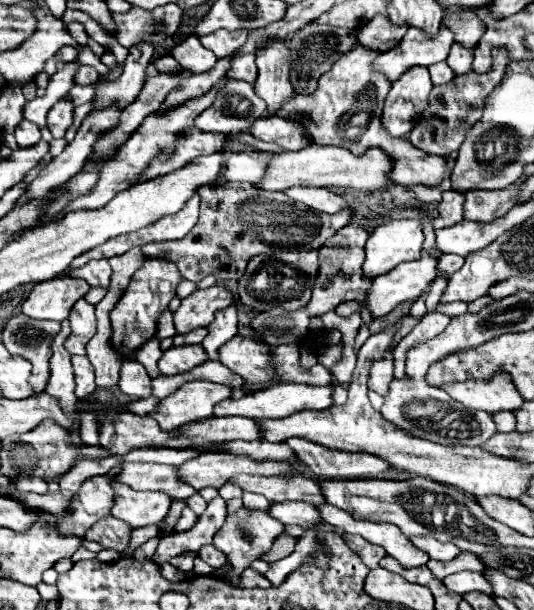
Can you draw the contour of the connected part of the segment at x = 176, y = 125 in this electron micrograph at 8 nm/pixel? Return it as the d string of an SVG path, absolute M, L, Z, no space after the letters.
M223 78L201 98L193 98L193 100L187 100L179 106L167 108L159 114L147 116L143 120L143 124L123 144L123 156L119 156L119 160L115 160L115 164L107 164L107 168L103 168L103 180L99 180L99 184L95 186L95 192L91 192L91 196L83 196L83 200L75 200L75 204L71 204L71 208L67 208L67 210L71 212L71 210L79 210L79 208L99 208L99 206L107 204L115 194L131 188L135 184L135 180L141 180L141 176L147 170L151 158L155 158L159 154L169 154L171 156L171 146L173 146L175 138L179 138L185 128L195 124L195 118L213 102L217 90L223 88L227 82L229 82L229 78Z

